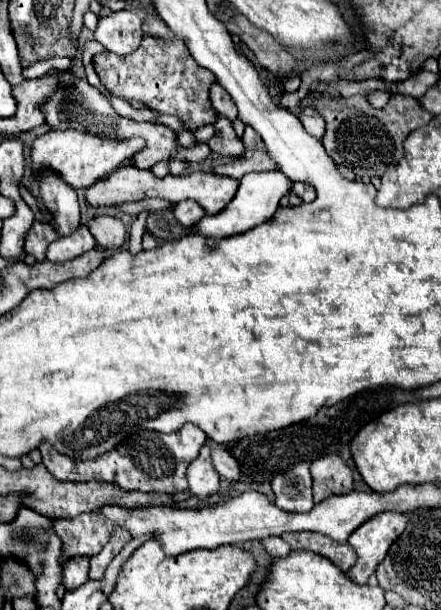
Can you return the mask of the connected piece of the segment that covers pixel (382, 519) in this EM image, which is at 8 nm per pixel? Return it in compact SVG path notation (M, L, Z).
M383 512L361 524L347 540L357 554L357 562L345 576L355 584L367 584L367 578L375 572L379 562L383 562L391 544L405 530L405 524L407 516L401 512Z

